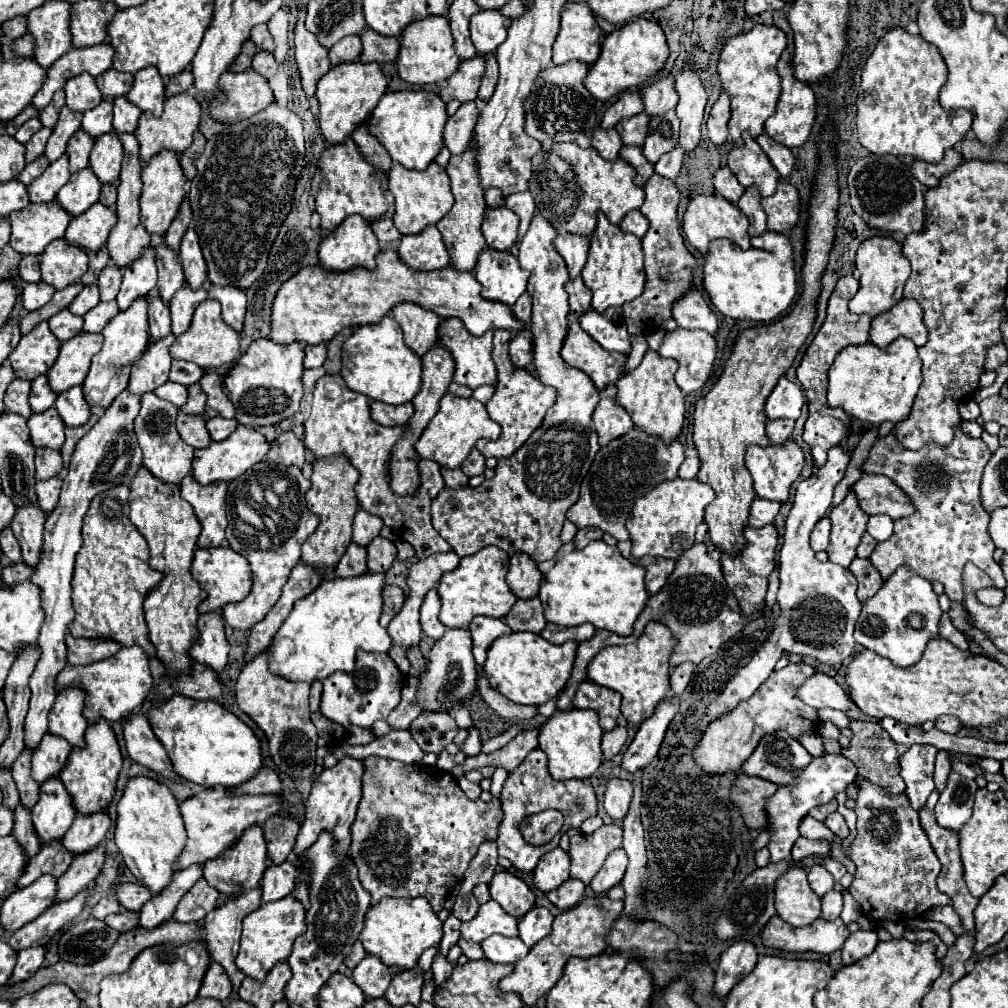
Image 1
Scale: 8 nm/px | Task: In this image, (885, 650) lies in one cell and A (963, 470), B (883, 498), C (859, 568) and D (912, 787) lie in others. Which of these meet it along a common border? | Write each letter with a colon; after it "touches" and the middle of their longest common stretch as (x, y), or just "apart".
A: touches (912, 571)
B: apart
C: touches (875, 593)
D: apart

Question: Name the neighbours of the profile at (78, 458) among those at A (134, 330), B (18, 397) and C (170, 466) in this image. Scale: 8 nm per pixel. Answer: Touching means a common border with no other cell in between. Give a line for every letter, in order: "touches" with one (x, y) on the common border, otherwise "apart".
A: touches (115, 397)
B: apart
C: touches (135, 432)

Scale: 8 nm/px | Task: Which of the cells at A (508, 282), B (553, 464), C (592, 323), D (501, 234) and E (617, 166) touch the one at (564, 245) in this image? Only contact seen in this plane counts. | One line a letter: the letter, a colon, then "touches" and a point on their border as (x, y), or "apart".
A: apart
B: touches (560, 254)
C: apart
D: apart
E: touches (572, 232)

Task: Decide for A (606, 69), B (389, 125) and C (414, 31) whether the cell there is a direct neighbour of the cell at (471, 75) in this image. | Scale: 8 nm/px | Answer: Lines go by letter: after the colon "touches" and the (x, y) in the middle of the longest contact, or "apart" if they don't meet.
A: apart
B: touches (441, 98)
C: touches (452, 74)

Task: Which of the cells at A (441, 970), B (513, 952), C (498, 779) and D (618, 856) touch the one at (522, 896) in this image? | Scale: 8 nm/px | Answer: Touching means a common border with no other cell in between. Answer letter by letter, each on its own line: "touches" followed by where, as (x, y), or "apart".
A: apart
B: apart
C: apart
D: apart

